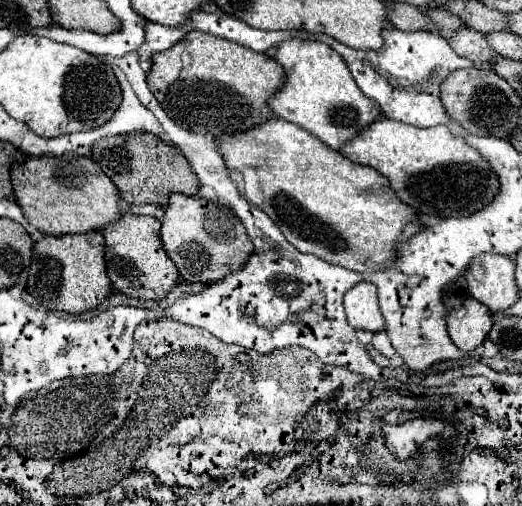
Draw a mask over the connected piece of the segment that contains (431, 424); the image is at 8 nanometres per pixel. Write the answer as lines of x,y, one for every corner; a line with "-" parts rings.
415,418
407,420
403,424
383,424
383,434
387,438
387,448
391,454
399,460
409,460
415,456
419,446
431,438
431,436
441,436
441,438
451,438
453,436
453,426
435,420
435,418

